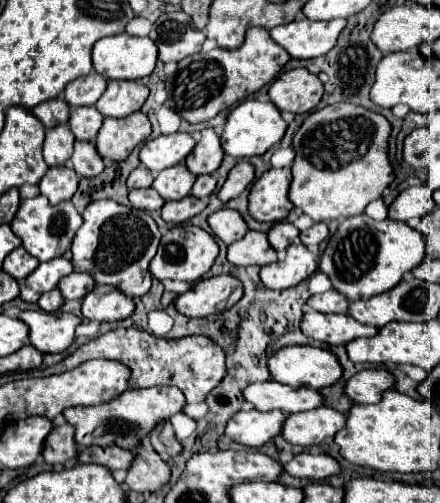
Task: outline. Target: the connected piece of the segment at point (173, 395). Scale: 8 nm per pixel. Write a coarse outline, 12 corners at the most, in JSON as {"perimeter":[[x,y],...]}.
{"perimeter":[[175,386],[127,388],[63,412],[77,446],[131,450],[181,412]]}

